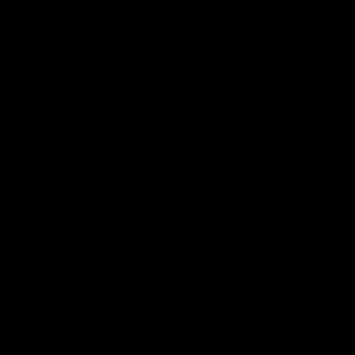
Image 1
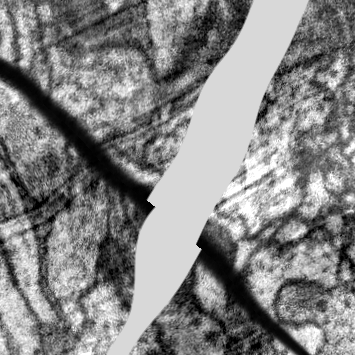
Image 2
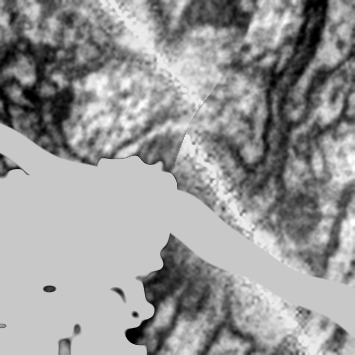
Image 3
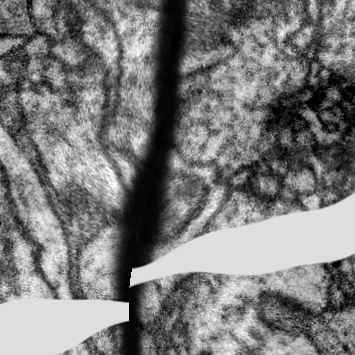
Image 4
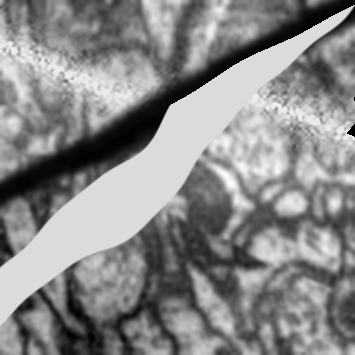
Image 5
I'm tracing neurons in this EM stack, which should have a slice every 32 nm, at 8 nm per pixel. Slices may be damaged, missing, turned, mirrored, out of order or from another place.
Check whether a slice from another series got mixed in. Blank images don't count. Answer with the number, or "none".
none

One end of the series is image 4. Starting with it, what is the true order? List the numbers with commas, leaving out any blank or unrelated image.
4, 2, 5, 3

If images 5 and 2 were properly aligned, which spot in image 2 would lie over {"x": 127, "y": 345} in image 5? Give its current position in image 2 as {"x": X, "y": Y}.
{"x": 87, "y": 321}

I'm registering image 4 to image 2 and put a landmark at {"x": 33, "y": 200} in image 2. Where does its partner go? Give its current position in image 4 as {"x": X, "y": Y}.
{"x": 63, "y": 205}

